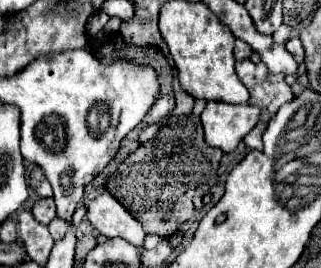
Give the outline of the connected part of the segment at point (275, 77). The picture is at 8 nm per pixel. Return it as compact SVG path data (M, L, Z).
M247 58L247 60L237 62L237 64L235 64L235 70L237 70L239 80L245 84L245 88L247 88L249 94L251 94L249 104L261 108L261 116L259 116L257 126L243 138L243 142L245 142L249 148L261 150L261 148L263 148L261 136L263 136L263 130L265 130L267 122L271 120L271 116L273 116L285 102L289 102L289 100L293 98L293 92L291 92L291 88L283 82L283 76L281 76L281 74L269 74L269 70L265 68L263 62L253 64L253 62Z

